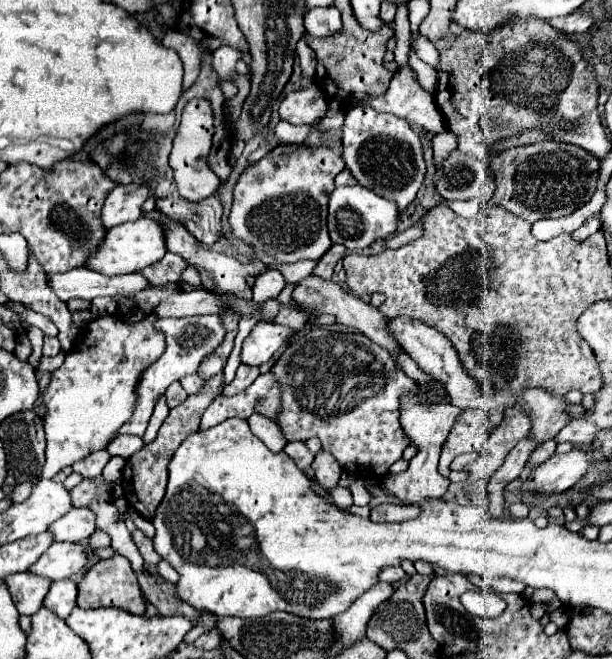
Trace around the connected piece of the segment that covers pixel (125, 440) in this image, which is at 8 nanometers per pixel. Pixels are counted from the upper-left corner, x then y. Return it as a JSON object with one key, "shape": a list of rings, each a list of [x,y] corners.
{"shape":[[[124,435],[124,437],[116,437],[114,439],[114,443],[108,447],[108,453],[128,459],[134,451],[140,451],[140,447],[142,447],[142,439],[140,437]]]}

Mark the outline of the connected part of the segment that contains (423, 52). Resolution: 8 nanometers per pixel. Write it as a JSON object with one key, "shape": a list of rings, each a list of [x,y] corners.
{"shape":[[[418,33],[416,37],[412,37],[412,49],[416,51],[416,55],[418,55],[424,63],[432,65],[434,69],[438,67],[438,59],[440,59],[438,49],[436,49],[436,47],[426,39],[426,37],[422,37],[420,33]]]}

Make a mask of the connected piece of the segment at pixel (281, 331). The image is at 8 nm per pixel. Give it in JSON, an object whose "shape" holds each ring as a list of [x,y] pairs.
{"shape":[[[260,321],[242,343],[240,363],[258,367],[270,361],[272,355],[278,351],[278,347],[284,345],[290,337],[292,337],[290,329],[272,321]]]}

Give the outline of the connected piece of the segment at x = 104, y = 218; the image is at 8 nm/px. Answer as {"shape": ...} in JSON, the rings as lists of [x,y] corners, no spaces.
{"shape":[[[116,185],[104,201],[100,221],[104,229],[112,229],[120,223],[136,221],[142,217],[142,203],[150,197],[146,185]]]}

